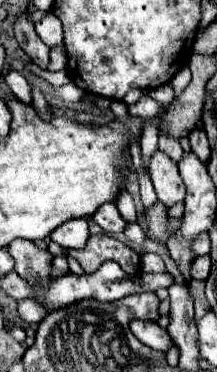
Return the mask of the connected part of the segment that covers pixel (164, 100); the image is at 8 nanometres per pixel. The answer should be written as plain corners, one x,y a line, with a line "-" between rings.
168,82
168,84
164,84
164,86
160,86
160,88
154,88
154,90
150,90
148,92
154,100
158,100
162,106
168,106
170,104
170,100
174,98
174,90
172,90
172,82

